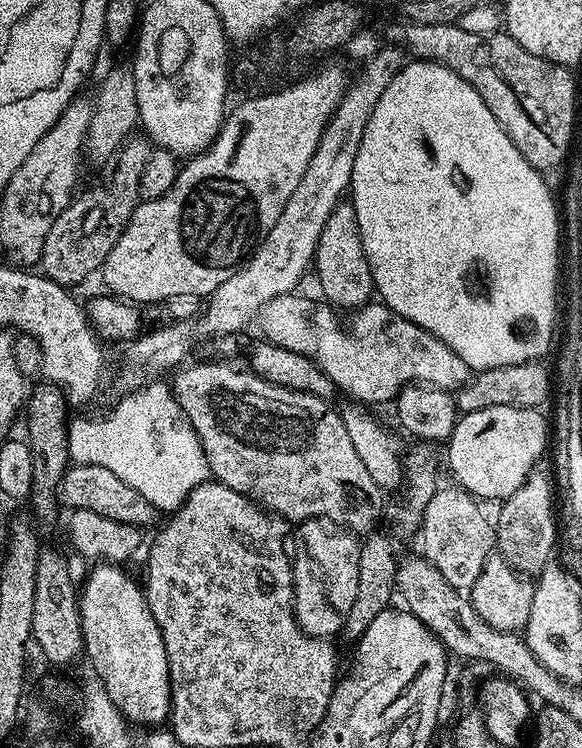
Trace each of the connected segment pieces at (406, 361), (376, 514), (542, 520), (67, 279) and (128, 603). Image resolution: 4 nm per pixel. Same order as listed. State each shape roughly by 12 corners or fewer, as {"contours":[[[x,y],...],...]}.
{"contours":[[[291,292],[254,320],[339,391],[391,403],[452,392],[470,369],[436,335],[369,301],[343,325]],[[228,360],[174,383],[209,473],[360,534],[385,493],[323,396]],[[533,475],[499,505],[496,548],[539,574],[558,544],[552,484]],[[125,139],[108,180],[58,214],[39,267],[73,286],[103,269],[153,150]],[[100,562],[78,596],[87,663],[129,725],[172,711],[143,587]]]}

